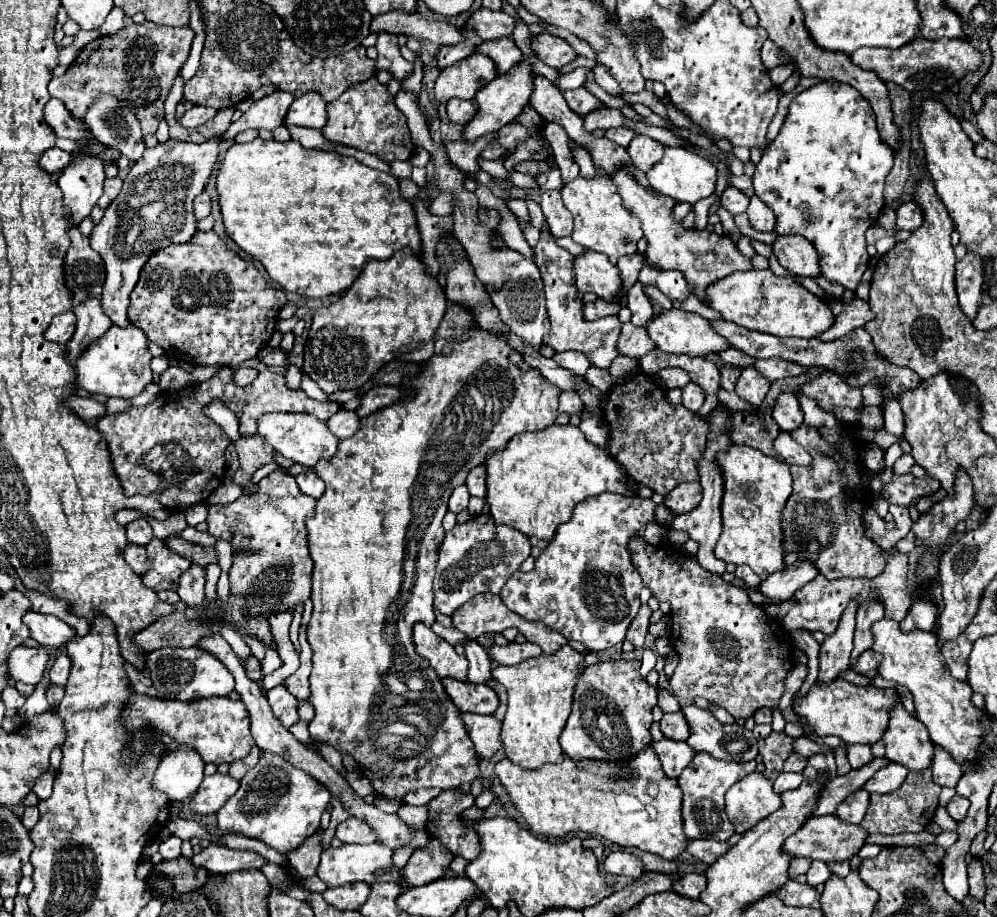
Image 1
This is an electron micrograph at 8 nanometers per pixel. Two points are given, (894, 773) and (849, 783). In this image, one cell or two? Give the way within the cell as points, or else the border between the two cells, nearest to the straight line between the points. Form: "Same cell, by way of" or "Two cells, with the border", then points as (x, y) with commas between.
Two cells, with the border (864, 789), (867, 780), (872, 778), (875, 772), (888, 766), (890, 762)

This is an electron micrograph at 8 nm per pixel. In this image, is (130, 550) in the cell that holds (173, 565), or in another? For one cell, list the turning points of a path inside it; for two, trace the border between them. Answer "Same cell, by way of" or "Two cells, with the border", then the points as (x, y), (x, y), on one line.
Two cells, with the border (140, 575), (145, 575), (145, 572), (150, 568), (150, 562), (148, 561), (148, 554), (146, 553), (145, 547)

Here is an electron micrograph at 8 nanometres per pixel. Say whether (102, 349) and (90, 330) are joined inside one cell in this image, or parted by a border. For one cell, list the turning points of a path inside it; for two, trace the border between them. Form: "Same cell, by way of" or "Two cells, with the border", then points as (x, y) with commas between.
Two cells, with the border (77, 361), (86, 350), (86, 347), (89, 347), (90, 343), (97, 342), (99, 338), (102, 338), (102, 335), (105, 335), (106, 331), (113, 325)

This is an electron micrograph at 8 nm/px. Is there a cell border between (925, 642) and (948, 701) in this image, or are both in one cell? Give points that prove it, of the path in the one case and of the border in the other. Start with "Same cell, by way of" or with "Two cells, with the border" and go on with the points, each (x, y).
Same cell, by way of (926, 674)

